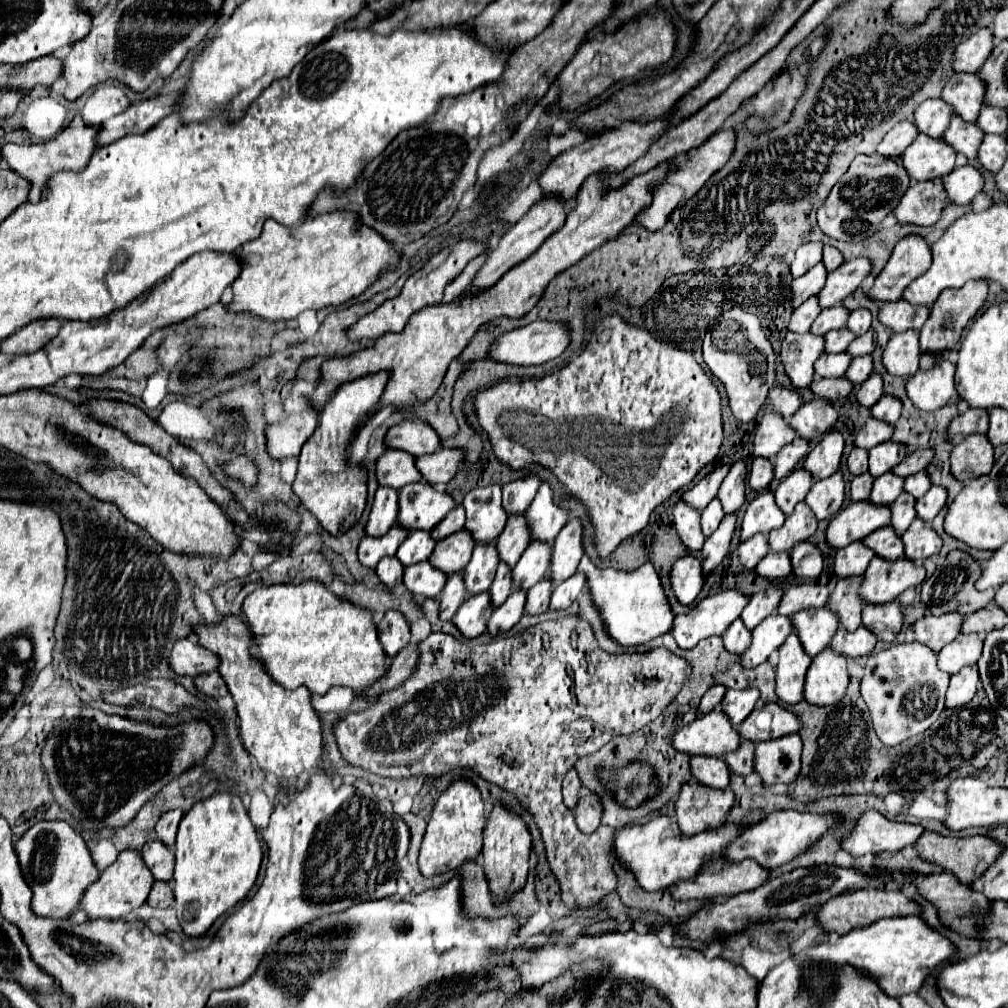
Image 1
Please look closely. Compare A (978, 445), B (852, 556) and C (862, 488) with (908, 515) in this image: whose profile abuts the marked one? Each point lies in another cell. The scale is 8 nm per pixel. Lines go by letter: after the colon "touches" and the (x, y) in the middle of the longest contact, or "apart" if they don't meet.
A: apart
B: apart
C: apart

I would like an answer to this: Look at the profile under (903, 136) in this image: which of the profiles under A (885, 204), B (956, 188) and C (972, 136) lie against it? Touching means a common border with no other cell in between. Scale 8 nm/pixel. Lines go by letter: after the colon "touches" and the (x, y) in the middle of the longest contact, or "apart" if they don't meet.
A: touches (887, 156)
B: apart
C: apart

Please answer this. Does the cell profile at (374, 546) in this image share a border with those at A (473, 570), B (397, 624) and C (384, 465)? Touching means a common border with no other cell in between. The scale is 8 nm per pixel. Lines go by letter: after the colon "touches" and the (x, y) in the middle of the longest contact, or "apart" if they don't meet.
A: apart
B: apart
C: apart

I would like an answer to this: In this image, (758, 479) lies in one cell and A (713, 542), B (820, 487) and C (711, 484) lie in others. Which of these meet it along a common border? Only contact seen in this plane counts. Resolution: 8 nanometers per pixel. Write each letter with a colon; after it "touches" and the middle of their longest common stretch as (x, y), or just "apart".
A: apart
B: apart
C: apart

